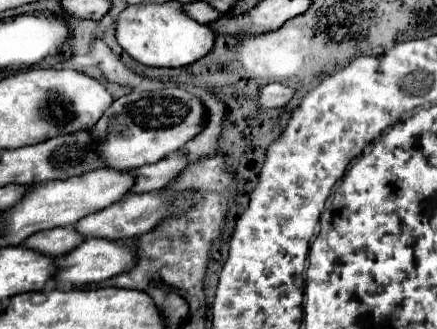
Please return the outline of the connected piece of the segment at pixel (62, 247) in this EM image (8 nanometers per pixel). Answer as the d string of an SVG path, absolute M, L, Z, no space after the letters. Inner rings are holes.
M56 227L52 231L40 231L38 235L30 235L28 239L24 239L24 247L56 257L64 255L64 251L70 251L72 247L76 247L76 243L82 241L84 237L76 233L72 227Z

